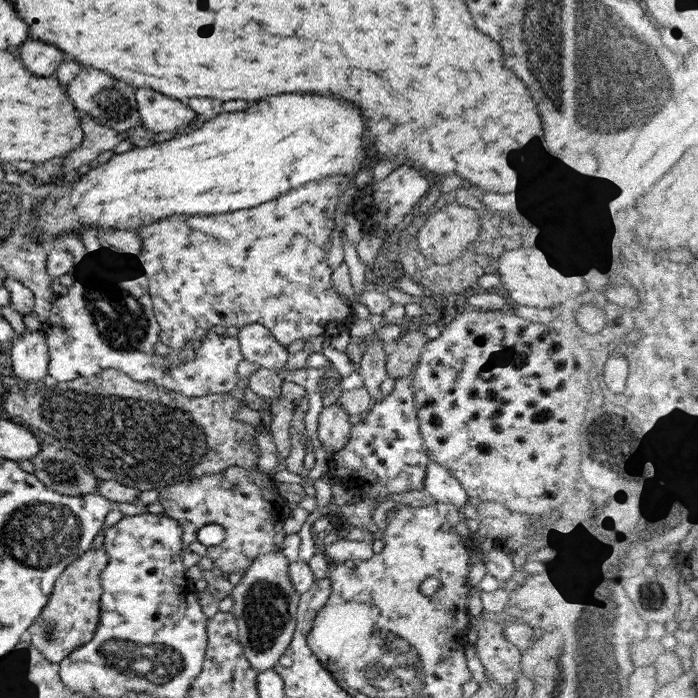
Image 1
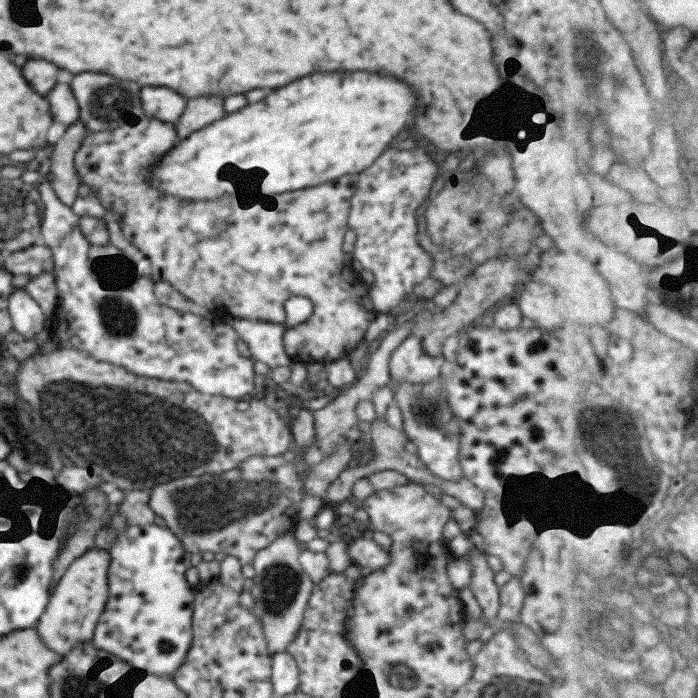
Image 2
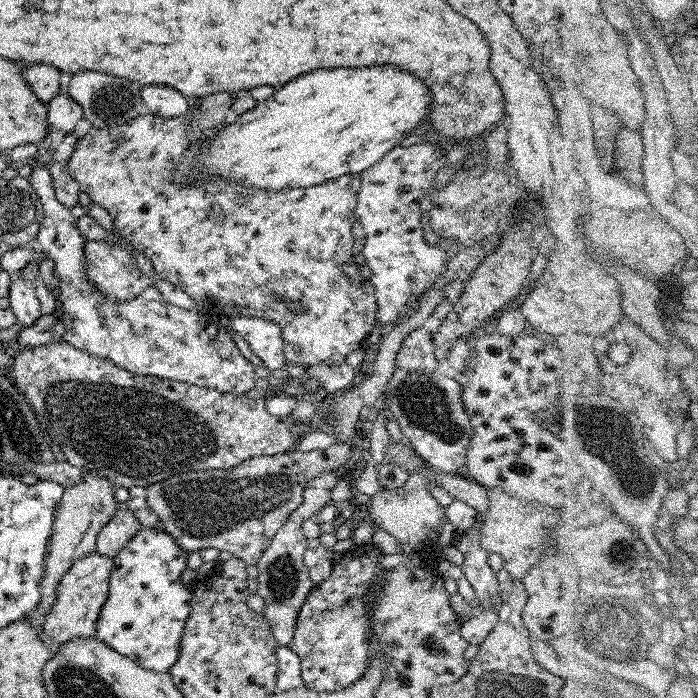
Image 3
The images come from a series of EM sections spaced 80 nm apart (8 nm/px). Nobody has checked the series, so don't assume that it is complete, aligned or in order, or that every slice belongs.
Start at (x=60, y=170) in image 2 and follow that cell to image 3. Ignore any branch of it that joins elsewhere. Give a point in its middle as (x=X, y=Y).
(x=65, y=190)

